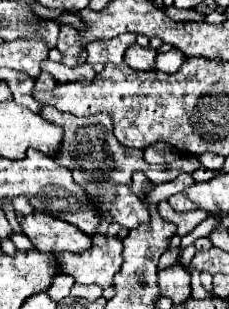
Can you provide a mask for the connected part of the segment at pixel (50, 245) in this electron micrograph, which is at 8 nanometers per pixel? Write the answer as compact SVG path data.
M33 212L25 218L21 216L19 224L21 224L23 234L29 236L29 240L35 244L39 252L81 254L89 250L89 246L93 246L93 238L89 234L45 212Z

